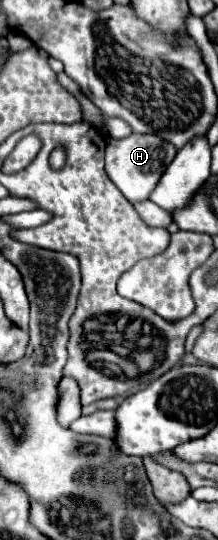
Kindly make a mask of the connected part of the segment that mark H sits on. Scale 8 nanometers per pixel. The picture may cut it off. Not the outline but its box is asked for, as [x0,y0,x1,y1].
[105,134,176,204]

